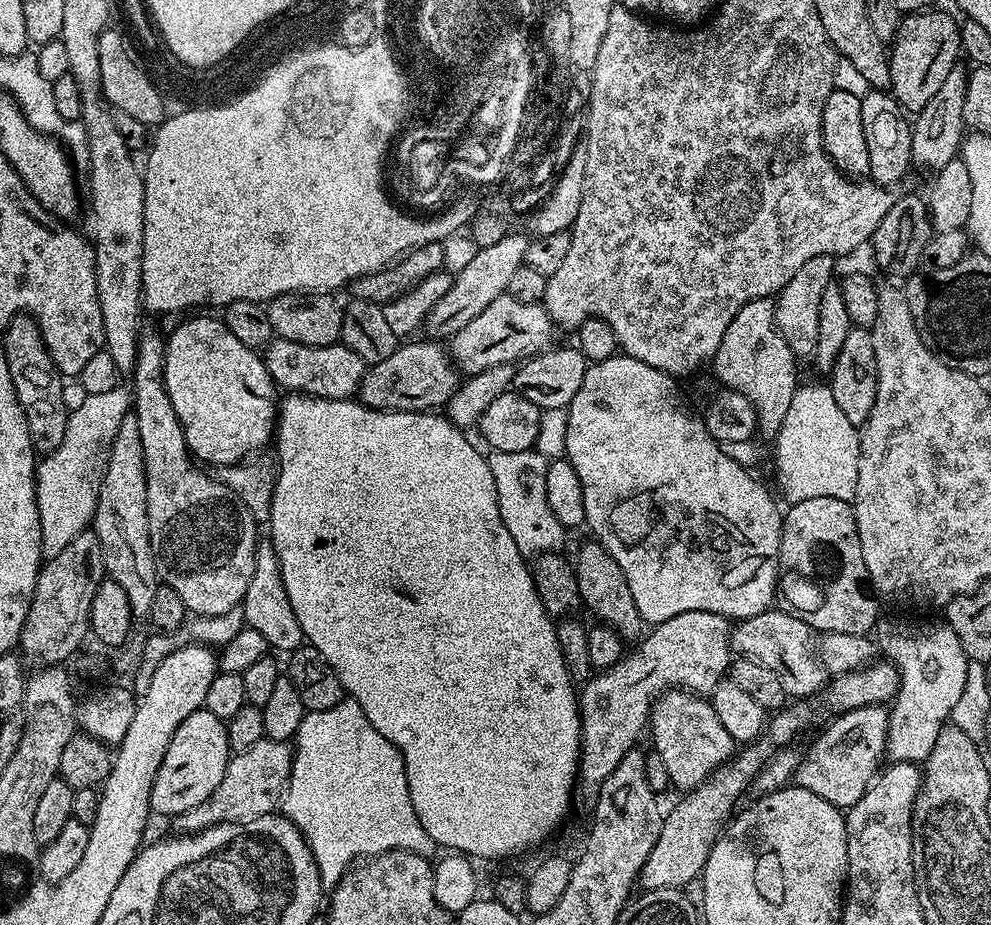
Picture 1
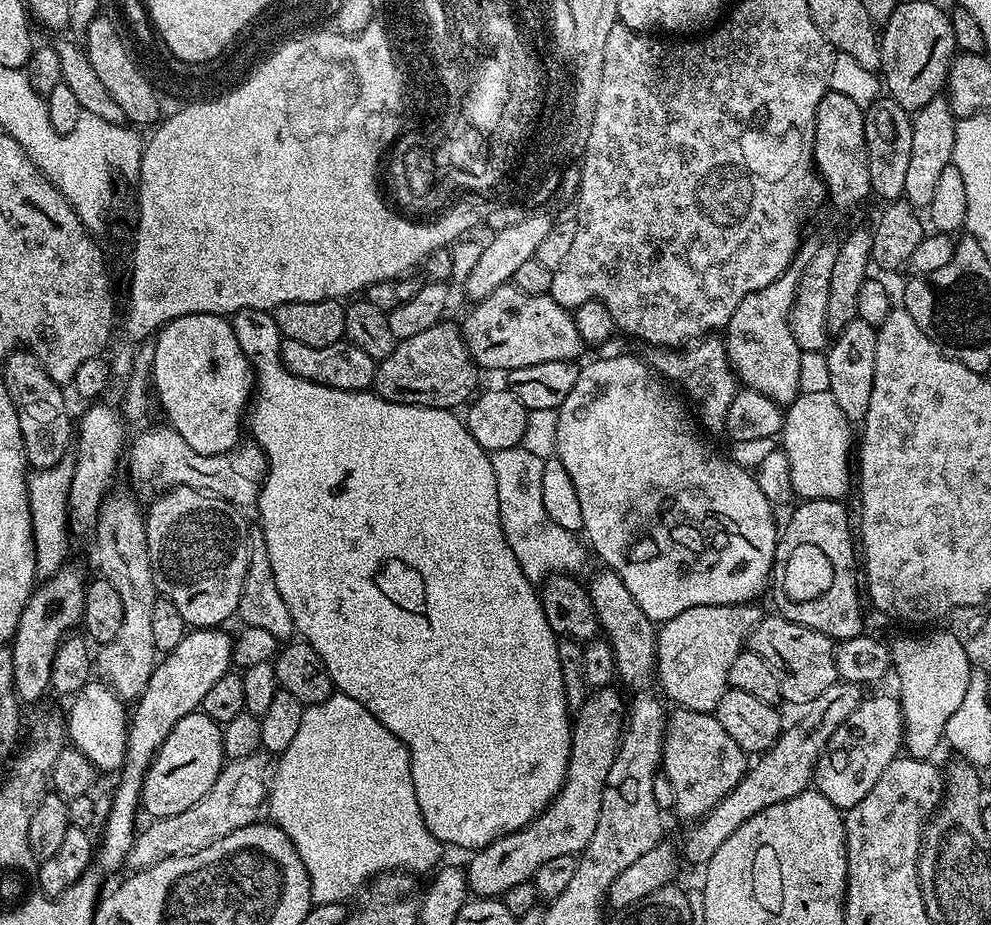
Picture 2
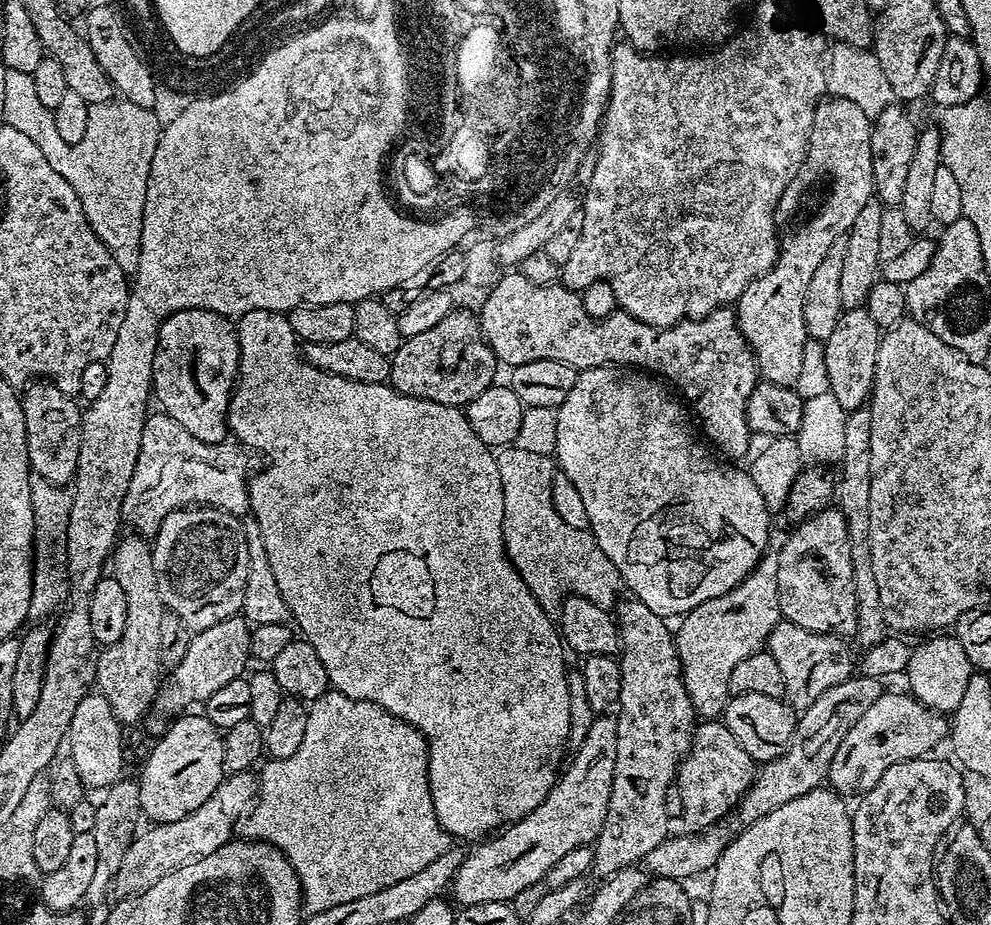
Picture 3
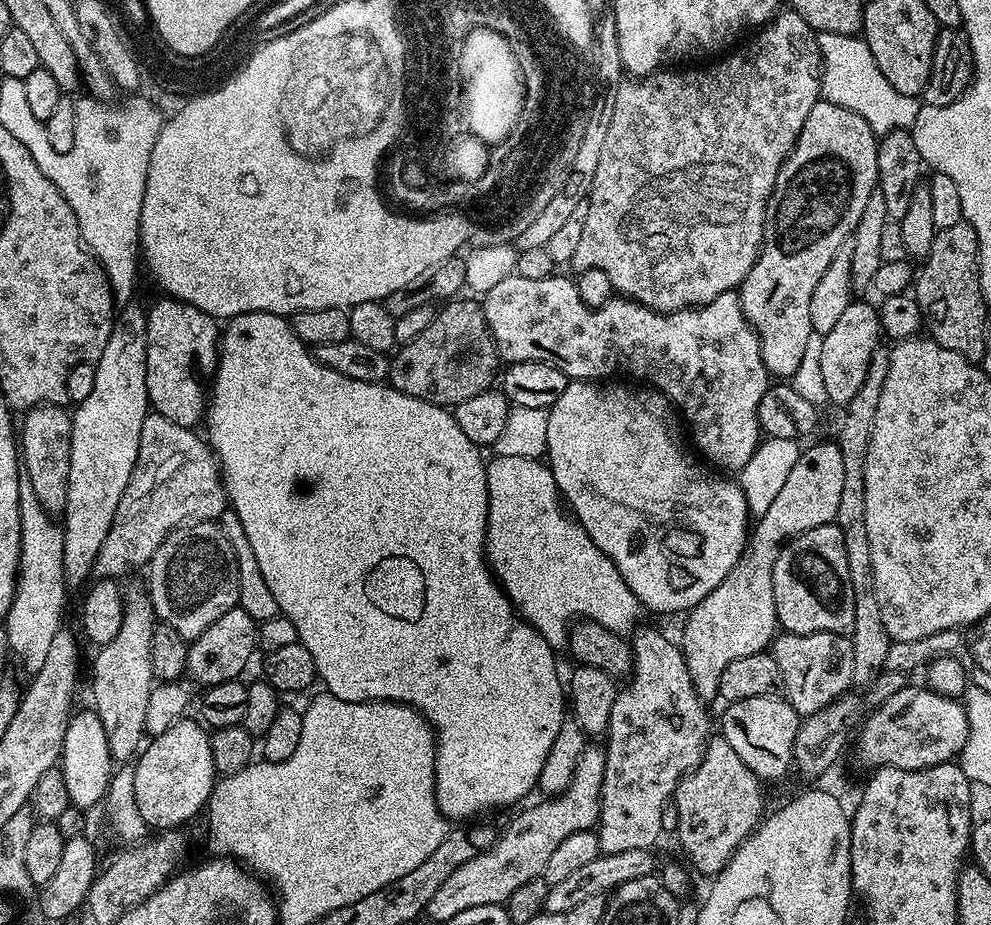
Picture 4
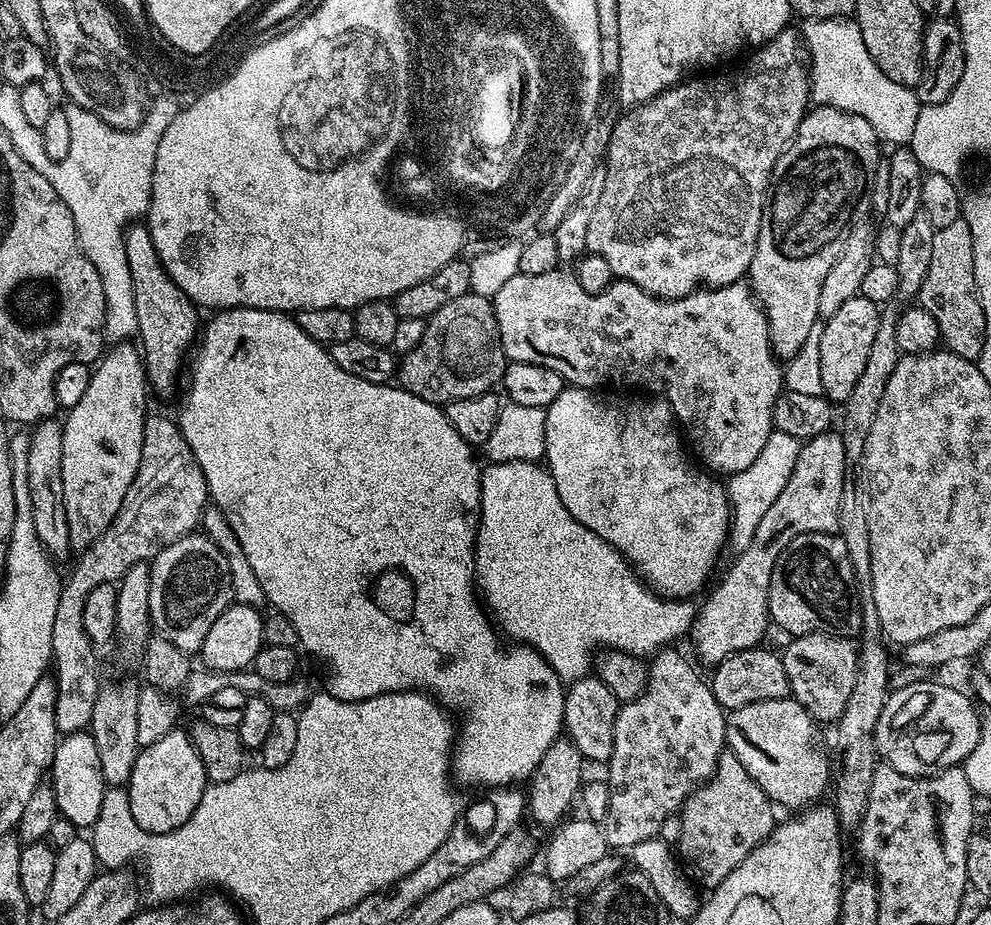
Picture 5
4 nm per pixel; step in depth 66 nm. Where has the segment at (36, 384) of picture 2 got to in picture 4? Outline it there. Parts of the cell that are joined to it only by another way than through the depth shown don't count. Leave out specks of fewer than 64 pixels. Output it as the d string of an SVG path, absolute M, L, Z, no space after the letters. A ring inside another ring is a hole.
M41 404L39 408L27 409L23 413L24 425L18 428L18 456L26 473L26 483L49 514L63 513L68 497L72 418L64 411L58 404Z

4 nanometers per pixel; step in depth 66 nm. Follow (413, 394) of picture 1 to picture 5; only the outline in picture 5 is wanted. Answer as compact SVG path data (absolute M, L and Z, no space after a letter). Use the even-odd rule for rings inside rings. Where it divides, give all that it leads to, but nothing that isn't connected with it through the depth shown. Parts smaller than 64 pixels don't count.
M469 294L446 302L442 310L428 317L422 342L414 350L403 353L399 361L398 384L426 402L446 406L452 400L493 391L503 381L505 367L504 347L500 345L491 299Z

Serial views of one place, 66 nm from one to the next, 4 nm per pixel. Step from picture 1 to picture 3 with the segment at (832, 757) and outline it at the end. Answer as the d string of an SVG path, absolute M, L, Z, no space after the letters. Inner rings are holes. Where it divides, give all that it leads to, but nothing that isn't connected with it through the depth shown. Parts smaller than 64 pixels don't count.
M885 691L838 740L826 777L837 795L859 798L871 790L890 766L927 757L935 753L932 751L943 740L945 743L950 732L949 721L941 713L919 704L915 696L901 692Z

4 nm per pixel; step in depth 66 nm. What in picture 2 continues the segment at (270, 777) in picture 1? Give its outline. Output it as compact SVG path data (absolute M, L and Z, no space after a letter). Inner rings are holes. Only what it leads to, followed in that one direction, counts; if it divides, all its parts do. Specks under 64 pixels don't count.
M257 754L241 760L227 761L221 768L214 786L210 786L210 790L206 790L206 794L202 794L202 798L198 802L194 802L194 806L190 806L190 810L182 810L182 814L153 819L152 825L145 832L143 829L132 841L126 861L127 867L132 867L129 868L132 870L149 868L159 860L165 860L171 856L185 856L187 852L197 852L210 846L210 842L218 842L218 838L226 838L226 834L234 834L234 830L238 830L242 826L257 823L259 816L256 815L265 807L270 787L269 777L267 775L264 777L263 758L265 759L263 755Z

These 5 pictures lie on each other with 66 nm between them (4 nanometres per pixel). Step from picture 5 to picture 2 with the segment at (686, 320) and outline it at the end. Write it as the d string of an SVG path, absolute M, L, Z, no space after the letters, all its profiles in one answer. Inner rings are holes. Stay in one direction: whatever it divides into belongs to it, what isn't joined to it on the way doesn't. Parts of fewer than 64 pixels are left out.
M509 282L486 299L475 301L471 307L462 323L462 331L472 359L481 369L511 370L551 360L575 361L576 355L586 348L575 315L563 308L551 294L526 294ZM709 334L679 350L656 350L651 354L651 367L665 381L677 380L684 387L683 395L696 403L699 423L705 429L723 429L726 410L730 410L730 402L734 402L734 394L738 391L736 373L732 371L732 363L728 361L728 351L724 349L723 339Z

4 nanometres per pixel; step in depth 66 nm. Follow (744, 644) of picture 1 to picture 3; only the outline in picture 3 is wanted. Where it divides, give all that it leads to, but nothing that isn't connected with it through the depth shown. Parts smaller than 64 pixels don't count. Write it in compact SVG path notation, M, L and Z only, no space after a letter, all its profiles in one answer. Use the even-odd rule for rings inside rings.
M783 618L777 622L768 636L766 651L774 658L774 662L778 662L778 670L782 670L784 675L784 696L793 709L803 710L813 706L814 702L826 690L830 690L832 686L838 686L843 680L847 680L848 677L853 675L854 662L853 660L851 662L848 648L844 644L847 644L845 637L834 636L831 632L811 632Z

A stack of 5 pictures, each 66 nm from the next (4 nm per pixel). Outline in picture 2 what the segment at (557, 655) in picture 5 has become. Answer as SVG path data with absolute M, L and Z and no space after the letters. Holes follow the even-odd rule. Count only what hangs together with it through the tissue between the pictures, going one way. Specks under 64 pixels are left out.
M531 409L526 420L526 434L521 447L502 450L492 456L498 482L500 521L518 558L518 566L533 582L543 582L553 574L576 574L584 564L585 545L575 540L558 521L552 520L544 505L544 460L540 456L556 456L558 446L558 411Z

